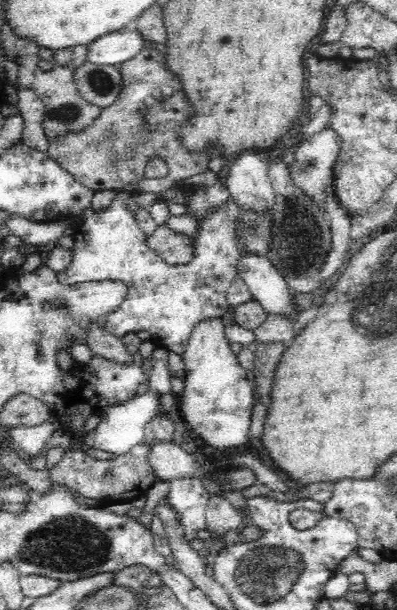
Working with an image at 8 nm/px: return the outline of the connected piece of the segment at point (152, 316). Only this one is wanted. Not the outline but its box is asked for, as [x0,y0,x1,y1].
[56,191,271,354]

